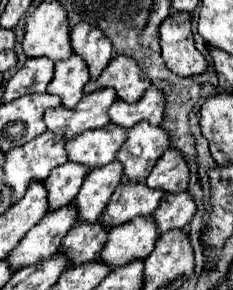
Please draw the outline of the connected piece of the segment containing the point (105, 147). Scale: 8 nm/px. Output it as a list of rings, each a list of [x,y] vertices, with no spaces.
[[[109,124],[105,128],[89,130],[81,136],[75,136],[65,144],[65,150],[71,162],[95,170],[115,160],[117,148],[121,148],[125,136],[127,132],[121,132],[121,128],[117,128],[115,124]]]

